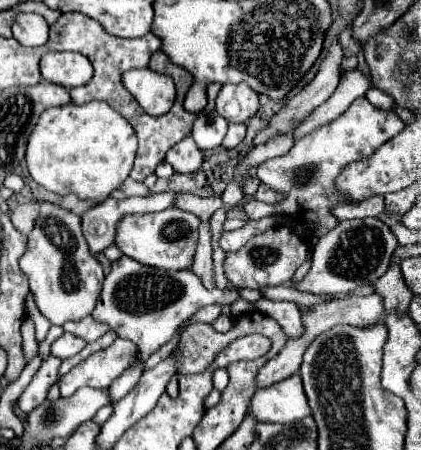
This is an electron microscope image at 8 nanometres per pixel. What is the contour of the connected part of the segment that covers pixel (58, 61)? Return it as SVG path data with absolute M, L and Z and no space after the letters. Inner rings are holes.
M47 53L41 59L41 75L49 83L73 89L89 83L93 77L93 67L81 53Z

